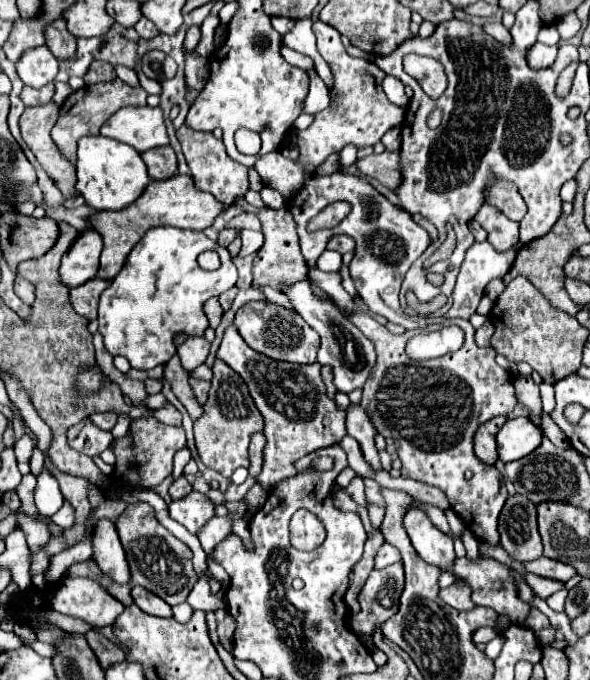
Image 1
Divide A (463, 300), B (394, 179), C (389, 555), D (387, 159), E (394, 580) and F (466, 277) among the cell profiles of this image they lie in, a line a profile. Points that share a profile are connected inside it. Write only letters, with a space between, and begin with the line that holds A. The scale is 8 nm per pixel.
A F
B D
C
E

